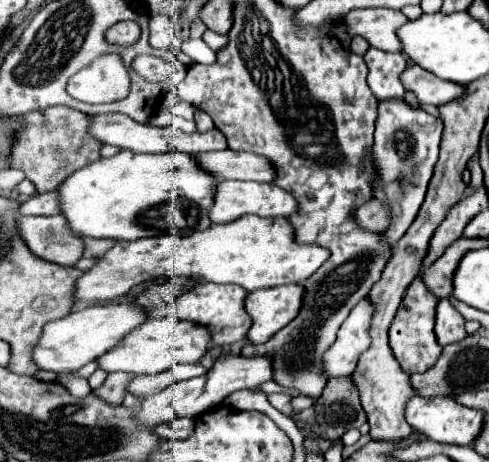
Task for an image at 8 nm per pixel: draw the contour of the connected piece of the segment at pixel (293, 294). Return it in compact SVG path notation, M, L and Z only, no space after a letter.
M285 284L251 292L245 298L245 312L253 324L247 332L247 342L263 344L283 326L287 326L299 312L303 288L299 284Z

